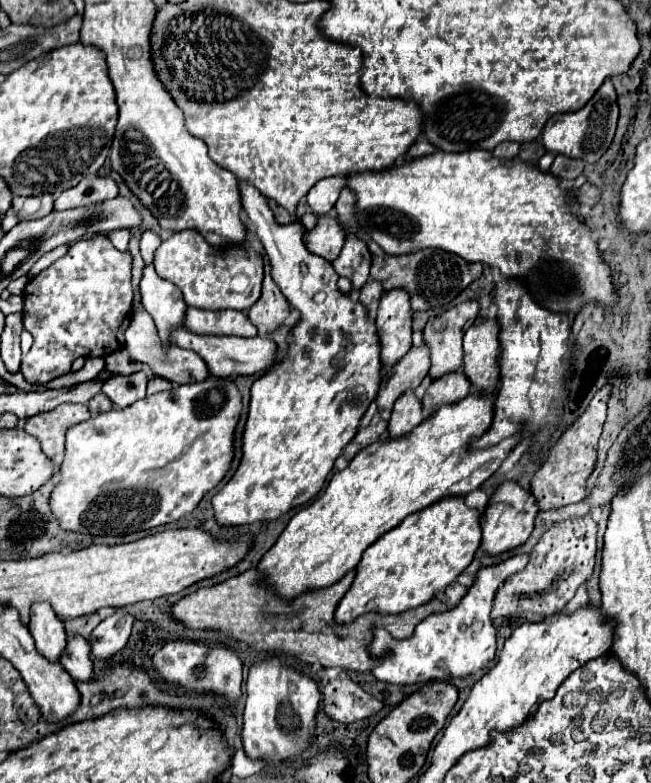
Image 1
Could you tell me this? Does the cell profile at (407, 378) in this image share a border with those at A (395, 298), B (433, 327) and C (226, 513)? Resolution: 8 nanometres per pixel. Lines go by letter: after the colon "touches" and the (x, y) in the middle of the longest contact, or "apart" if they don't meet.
A: touches (401, 357)
B: touches (429, 356)
C: touches (377, 392)

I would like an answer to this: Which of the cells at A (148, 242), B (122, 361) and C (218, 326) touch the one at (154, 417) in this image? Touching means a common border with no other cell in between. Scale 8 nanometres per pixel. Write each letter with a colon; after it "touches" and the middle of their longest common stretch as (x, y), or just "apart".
A: apart
B: apart
C: apart

